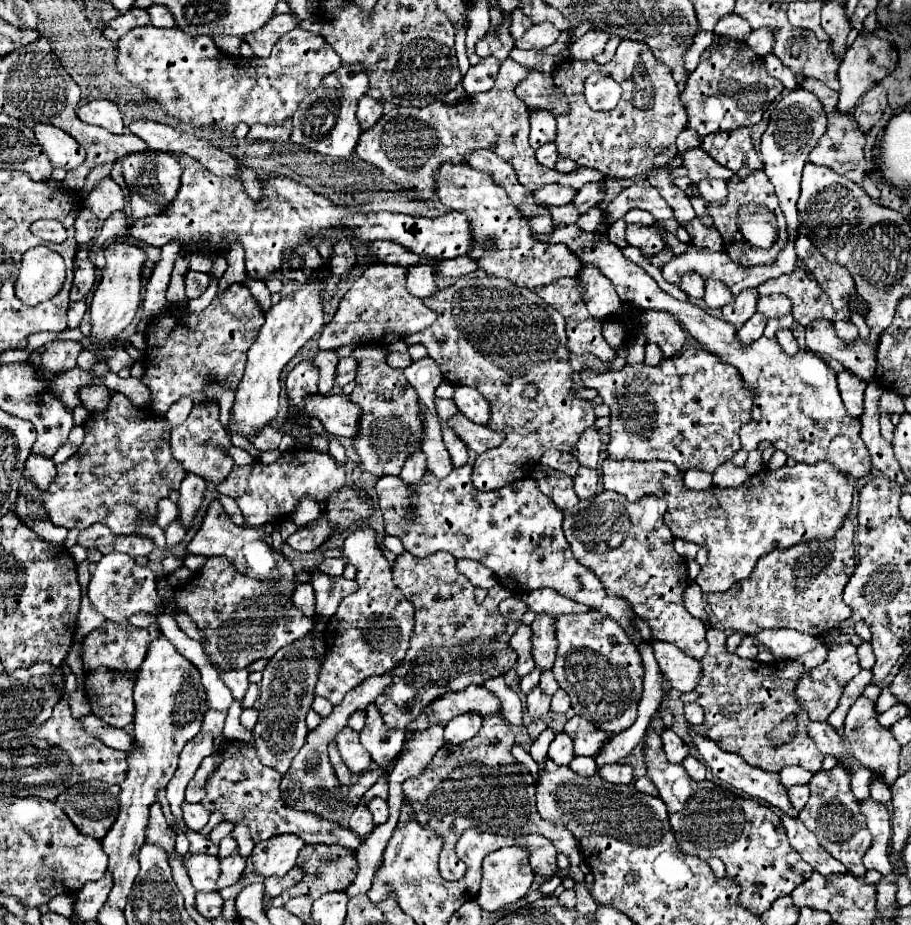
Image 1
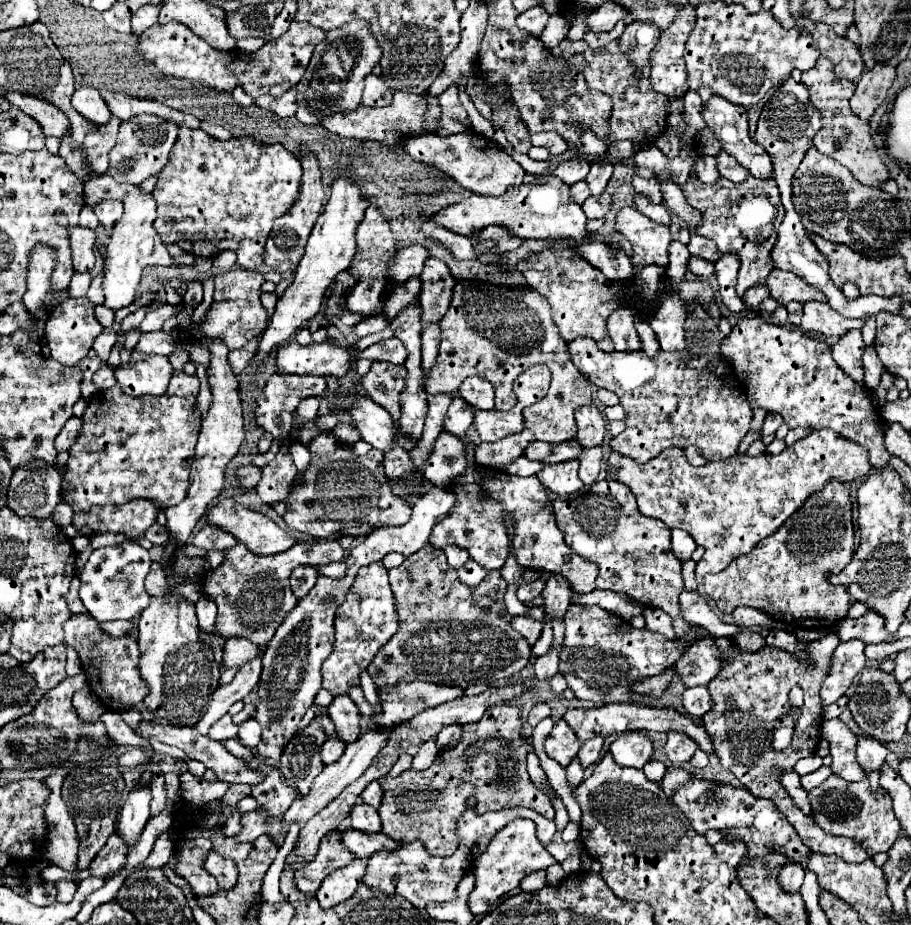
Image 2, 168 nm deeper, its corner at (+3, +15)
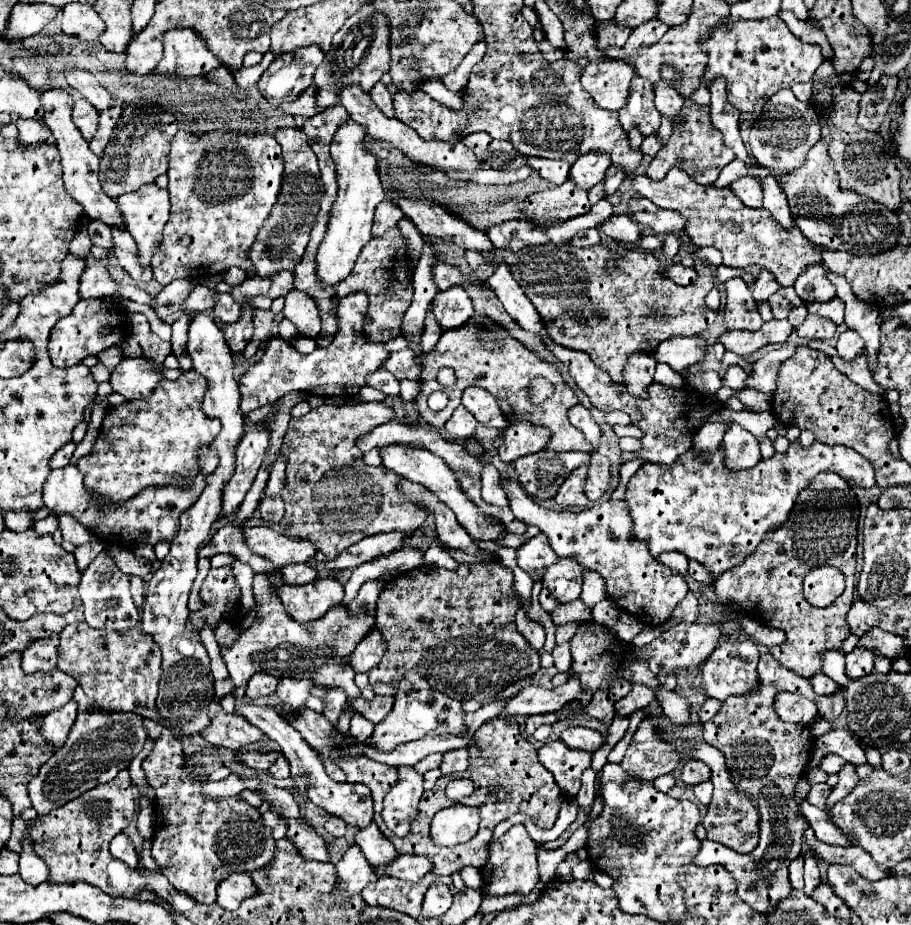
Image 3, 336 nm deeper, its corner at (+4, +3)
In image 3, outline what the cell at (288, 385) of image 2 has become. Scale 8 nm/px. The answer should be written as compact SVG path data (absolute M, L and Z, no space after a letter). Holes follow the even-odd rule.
M264 424L250 426L244 432L240 444L236 446L236 470L228 480L228 484L224 486L220 518L230 516L242 504L264 460L266 448L268 448L268 430L264 428Z

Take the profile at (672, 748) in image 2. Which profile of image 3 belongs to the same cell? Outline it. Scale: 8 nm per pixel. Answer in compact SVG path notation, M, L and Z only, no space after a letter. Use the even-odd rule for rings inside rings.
M688 760L682 764L682 780L688 786L696 786L704 780L710 780L710 768L700 760Z

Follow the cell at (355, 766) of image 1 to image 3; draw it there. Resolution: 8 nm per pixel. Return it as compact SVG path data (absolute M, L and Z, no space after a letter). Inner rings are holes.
M314 686L312 688L312 694L318 696L322 702L324 702L324 716L328 718L330 724L334 724L338 718L340 718L340 712L342 712L342 706L346 702L346 692L344 688L320 688L320 686Z

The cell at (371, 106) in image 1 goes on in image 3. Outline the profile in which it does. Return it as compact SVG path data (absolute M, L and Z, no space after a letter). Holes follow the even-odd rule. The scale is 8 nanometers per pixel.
M382 82L374 84L374 88L370 90L370 96L372 96L372 100L376 102L376 106L382 110L382 114L384 114L384 116L388 116L388 118L392 118L392 116L394 116L392 96L390 96L388 88L386 88Z

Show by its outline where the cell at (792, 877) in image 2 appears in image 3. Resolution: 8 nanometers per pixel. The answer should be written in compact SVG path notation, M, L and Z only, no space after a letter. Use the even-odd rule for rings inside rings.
M798 856L796 860L790 862L790 882L792 882L792 888L796 888L796 890L804 888L802 874L804 874L804 860L802 860L802 856Z

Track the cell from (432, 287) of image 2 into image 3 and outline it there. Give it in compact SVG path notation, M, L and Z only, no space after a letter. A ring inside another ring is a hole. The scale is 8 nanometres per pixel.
M450 288L446 292L438 292L432 300L434 316L440 322L442 330L454 330L468 324L474 314L474 306L464 288Z

